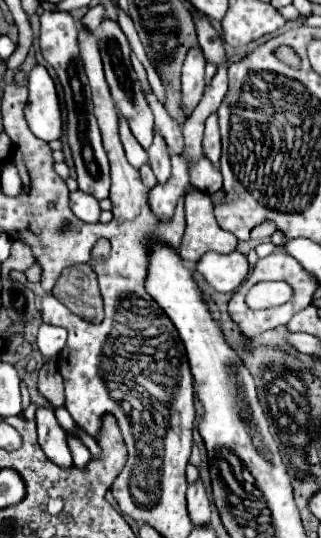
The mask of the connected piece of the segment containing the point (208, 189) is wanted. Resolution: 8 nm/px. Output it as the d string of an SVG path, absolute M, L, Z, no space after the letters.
M200 158L188 164L188 172L190 172L190 184L194 188L198 188L200 192L206 194L214 194L222 188L222 174L220 170L208 162L208 158Z

